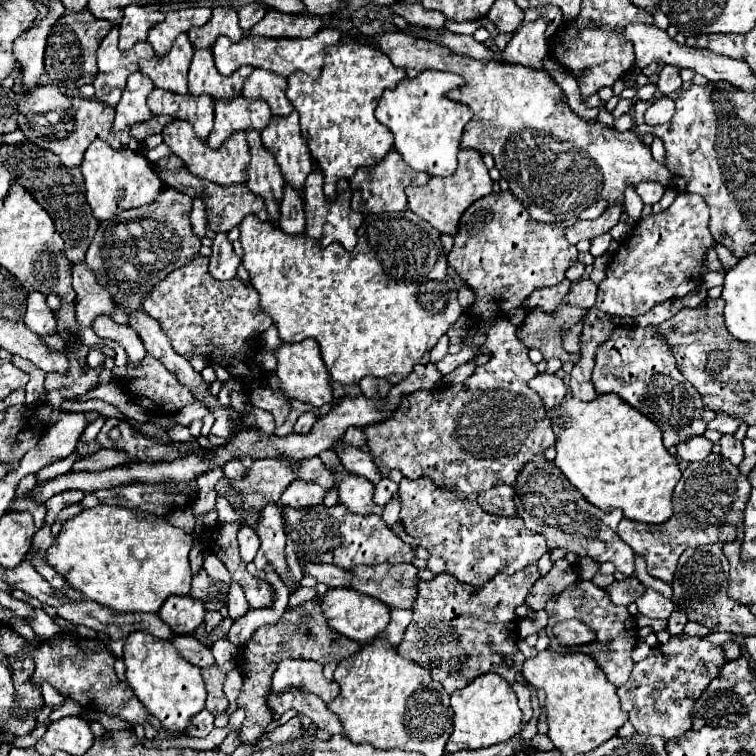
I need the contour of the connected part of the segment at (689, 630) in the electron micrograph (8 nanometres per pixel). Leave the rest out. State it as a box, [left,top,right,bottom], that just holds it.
[683,621,714,636]

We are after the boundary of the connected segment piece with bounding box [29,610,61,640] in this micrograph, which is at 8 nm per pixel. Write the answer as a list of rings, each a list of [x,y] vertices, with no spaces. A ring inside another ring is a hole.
[[[35,610],[35,620],[29,620],[29,626],[37,632],[37,636],[41,640],[51,640],[53,636],[57,636],[61,630],[59,626],[53,622],[53,618],[49,618],[43,610]]]

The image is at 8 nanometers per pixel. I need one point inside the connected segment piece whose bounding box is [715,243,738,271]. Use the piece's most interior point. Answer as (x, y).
(727, 259)

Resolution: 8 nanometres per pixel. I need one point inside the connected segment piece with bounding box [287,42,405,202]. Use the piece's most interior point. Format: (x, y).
(342, 134)

